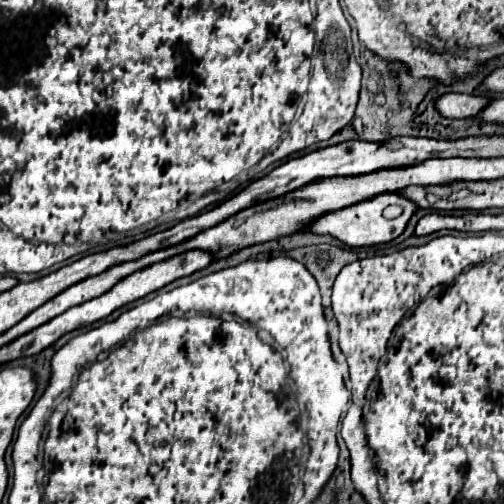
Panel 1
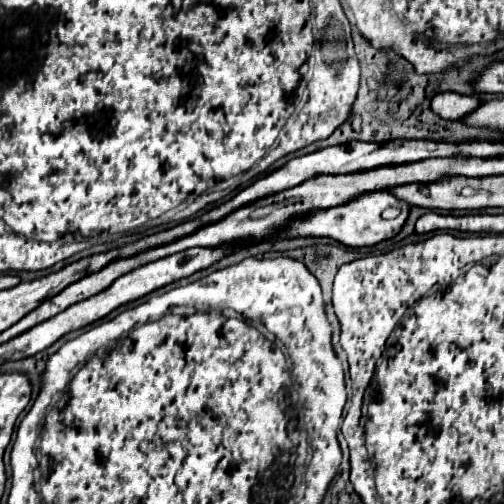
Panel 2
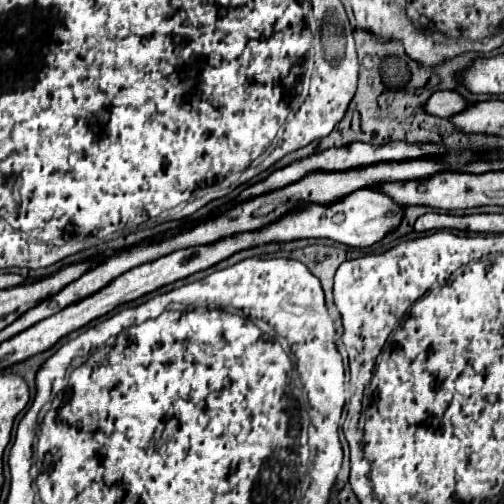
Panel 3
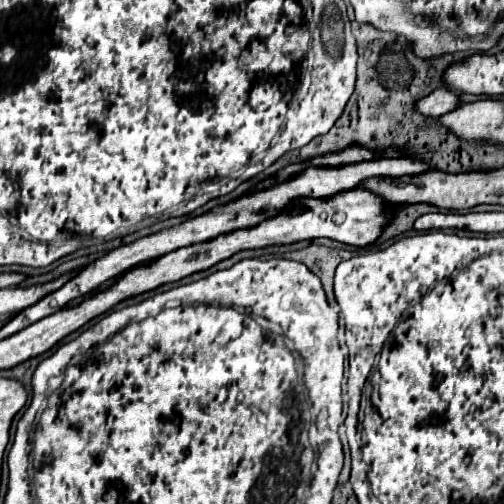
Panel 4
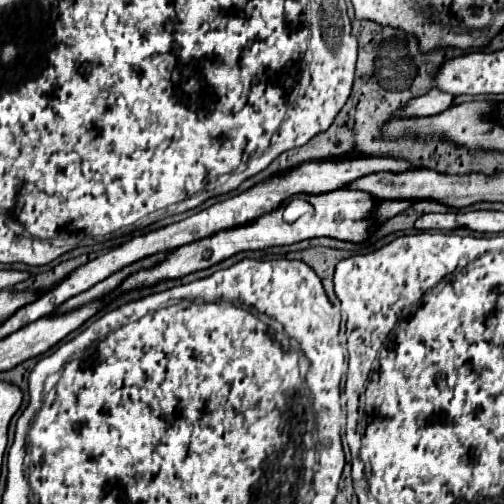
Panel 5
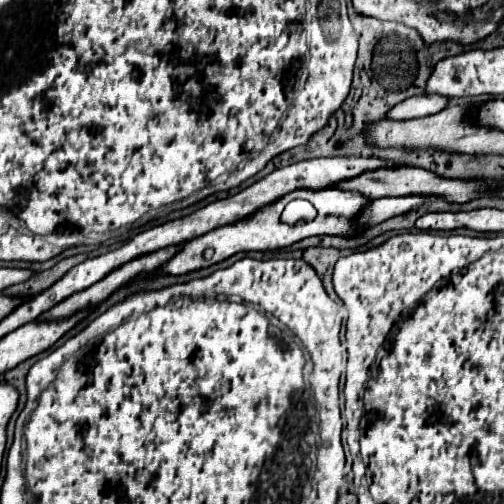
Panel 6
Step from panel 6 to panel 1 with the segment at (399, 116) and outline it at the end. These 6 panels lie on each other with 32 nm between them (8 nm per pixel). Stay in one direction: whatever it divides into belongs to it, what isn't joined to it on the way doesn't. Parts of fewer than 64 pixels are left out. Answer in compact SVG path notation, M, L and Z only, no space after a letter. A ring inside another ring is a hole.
M444 94L438 98L436 108L446 118L470 118L476 112L484 110L490 104L486 96L468 96L468 94Z

